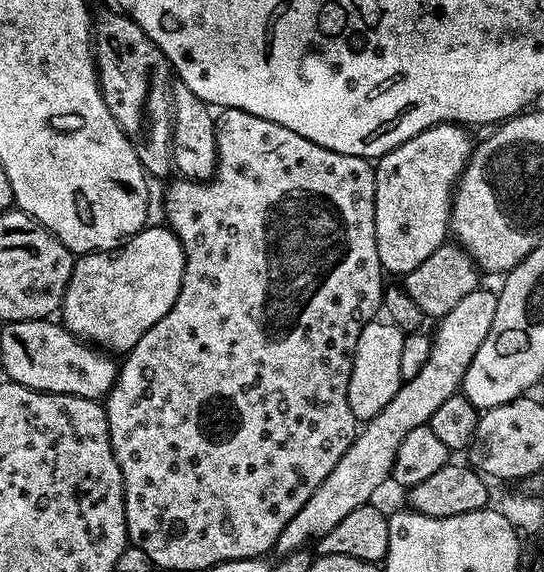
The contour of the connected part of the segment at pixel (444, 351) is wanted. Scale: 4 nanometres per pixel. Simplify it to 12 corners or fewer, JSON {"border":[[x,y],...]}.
{"border":[[468,291],[433,330],[428,363],[359,428],[292,515],[296,553],[391,480],[408,431],[459,392],[496,319]]}

